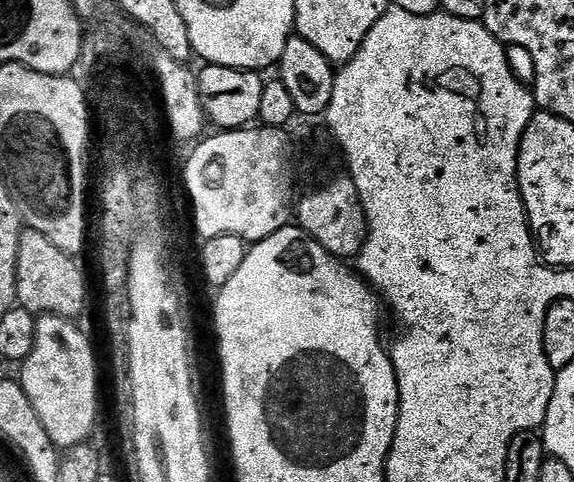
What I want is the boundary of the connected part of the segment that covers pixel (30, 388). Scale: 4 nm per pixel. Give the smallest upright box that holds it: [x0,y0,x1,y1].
[21,313,99,449]

